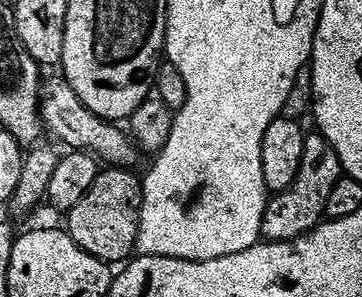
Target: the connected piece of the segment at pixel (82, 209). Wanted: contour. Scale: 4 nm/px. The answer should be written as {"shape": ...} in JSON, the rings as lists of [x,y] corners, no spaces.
{"shape":[[[131,168],[100,169],[90,194],[66,215],[65,229],[85,252],[116,264],[122,258],[130,259],[137,233],[137,199],[141,194],[141,178]]]}

